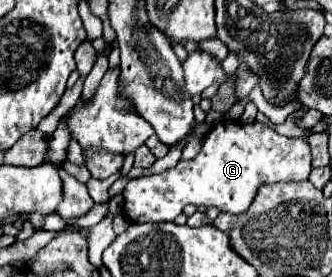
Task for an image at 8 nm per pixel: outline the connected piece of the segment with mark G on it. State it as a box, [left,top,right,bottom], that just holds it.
[123,122,311,222]

